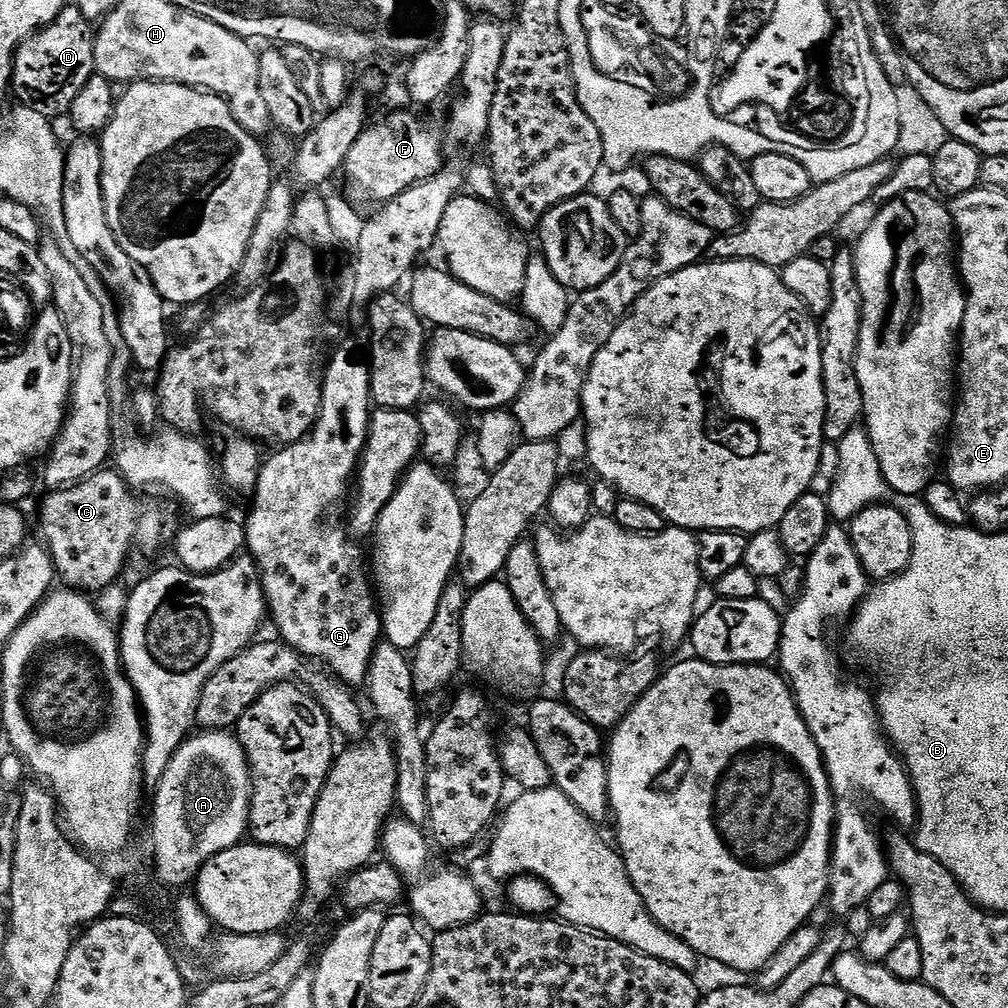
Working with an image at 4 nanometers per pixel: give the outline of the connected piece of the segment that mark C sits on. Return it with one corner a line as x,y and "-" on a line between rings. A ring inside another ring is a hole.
101,470
95,472
93,476
88,476
82,482
77,484
71,484
69,488
58,488
47,493
48,497
40,504
40,536
45,548
48,549
50,558
52,559
52,565
56,567
57,577
61,581
65,580
67,587
72,590
79,590
85,594
93,594
92,592
100,592
103,588
108,588
116,579
120,576
120,571
124,568
124,559
132,552
132,536
141,544
144,548
156,548
164,539
175,537
178,532
178,525
176,526
176,520
168,512
163,512
160,508
151,508
144,500
139,500
137,493
133,491
127,481
123,479
119,472
115,470

